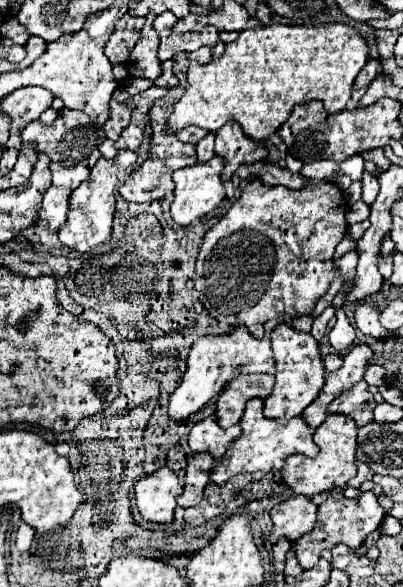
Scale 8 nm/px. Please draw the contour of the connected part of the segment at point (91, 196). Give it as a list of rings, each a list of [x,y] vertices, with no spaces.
[[[120,150],[114,160],[100,158],[90,172],[90,178],[80,184],[70,196],[70,212],[64,228],[58,230],[60,242],[72,250],[88,252],[94,246],[102,246],[112,238],[112,218],[114,218],[114,192],[120,182],[122,172],[128,172],[137,160],[137,154],[130,150]]]

